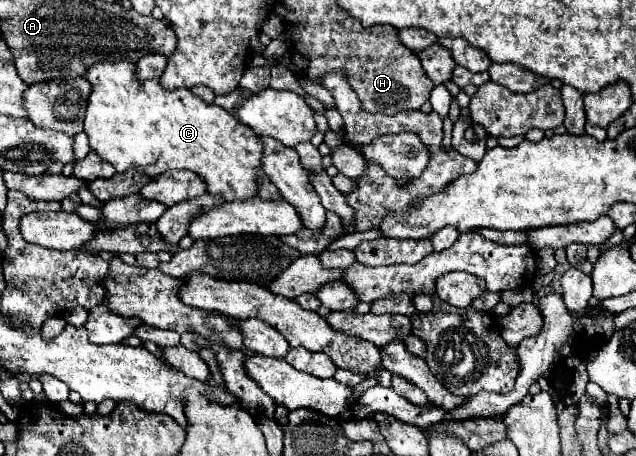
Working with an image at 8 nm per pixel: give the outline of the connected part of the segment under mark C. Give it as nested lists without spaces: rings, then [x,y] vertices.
[[[127,60],[93,64],[85,70],[85,80],[91,84],[91,94],[85,114],[85,134],[89,136],[91,150],[95,150],[105,162],[113,164],[117,172],[135,168],[155,178],[167,168],[191,170],[205,178],[207,192],[219,194],[225,200],[245,200],[257,194],[257,172],[261,170],[261,142],[253,132],[241,124],[231,112],[205,104],[191,90],[165,90],[159,80],[139,80],[135,76],[137,66]]]

